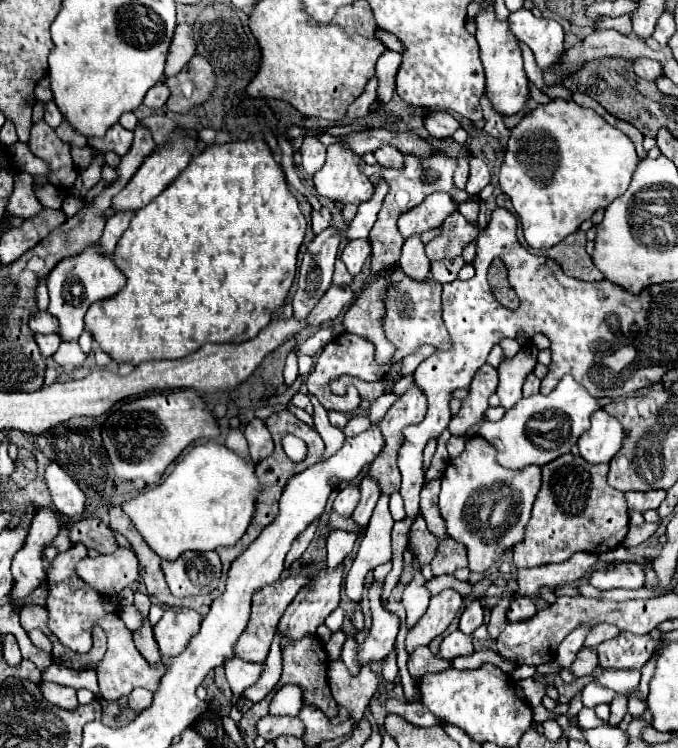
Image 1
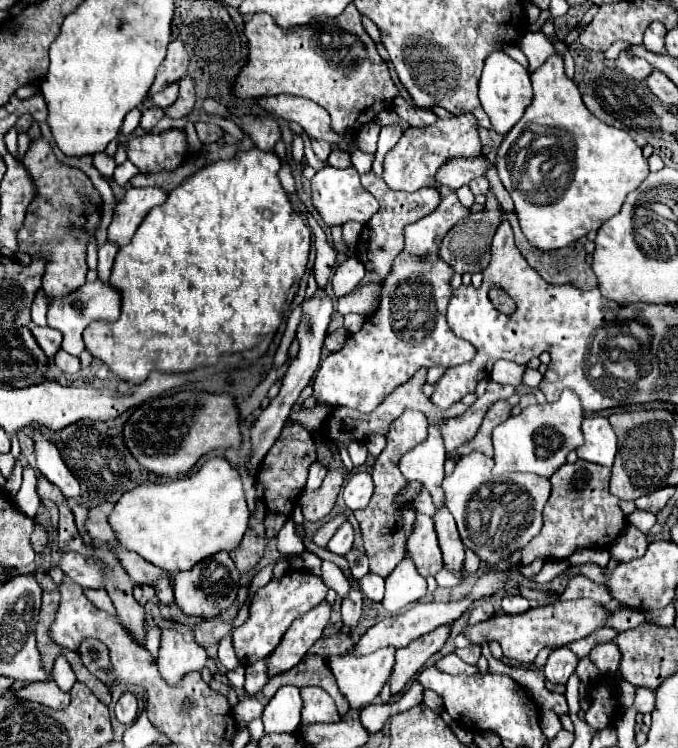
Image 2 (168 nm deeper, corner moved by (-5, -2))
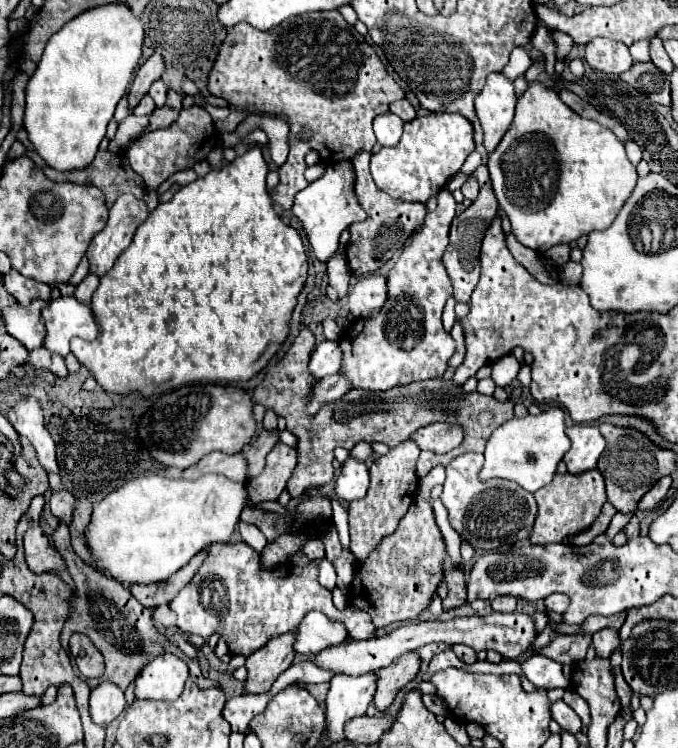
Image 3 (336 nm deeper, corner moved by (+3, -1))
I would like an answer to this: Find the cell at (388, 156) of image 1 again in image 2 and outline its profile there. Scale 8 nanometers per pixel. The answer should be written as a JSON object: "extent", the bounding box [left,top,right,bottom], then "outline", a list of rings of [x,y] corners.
{"extent":[382,112,482,192],"outline":[[[464,112],[458,116],[438,118],[438,122],[426,128],[408,128],[400,142],[384,158],[382,180],[392,190],[416,192],[420,188],[436,188],[436,172],[442,164],[452,158],[476,158],[480,156],[482,144],[478,136],[478,122],[474,114]]]}

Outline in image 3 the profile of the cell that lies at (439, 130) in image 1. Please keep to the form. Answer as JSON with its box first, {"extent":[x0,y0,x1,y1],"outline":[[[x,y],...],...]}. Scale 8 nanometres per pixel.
{"extent":[390,99,416,121],"outline":[[[406,99],[390,103],[390,111],[392,111],[394,115],[398,115],[402,121],[412,121],[412,119],[416,117],[416,111],[414,111],[414,107],[412,107],[412,105],[410,105]]]}

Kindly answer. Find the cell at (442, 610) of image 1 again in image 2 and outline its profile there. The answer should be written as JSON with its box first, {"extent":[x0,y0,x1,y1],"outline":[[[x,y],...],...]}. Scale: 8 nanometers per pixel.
{"extent":[388,626,450,696],"outline":[[[440,626],[430,634],[424,634],[422,638],[414,640],[410,646],[396,650],[396,664],[388,682],[392,696],[402,692],[408,686],[408,682],[414,680],[414,676],[422,670],[426,660],[444,646],[448,636],[450,626]]]}

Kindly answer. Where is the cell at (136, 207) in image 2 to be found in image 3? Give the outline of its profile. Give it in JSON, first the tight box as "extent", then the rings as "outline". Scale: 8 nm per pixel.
{"extent":[88,193,150,275],"outline":[[[130,193],[120,195],[110,209],[106,227],[92,239],[88,247],[90,271],[104,275],[114,265],[118,255],[130,245],[134,231],[142,221],[146,221],[148,213],[150,211],[144,199],[136,199]]]}

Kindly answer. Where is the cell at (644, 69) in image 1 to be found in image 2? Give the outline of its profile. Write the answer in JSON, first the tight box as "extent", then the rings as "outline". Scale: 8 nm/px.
{"extent":[616,52,652,80],"outline":[[[622,52],[622,54],[616,58],[616,68],[620,68],[626,76],[630,76],[630,78],[634,78],[634,80],[644,80],[646,74],[652,72],[652,66],[650,66],[646,60],[642,60],[642,58],[638,58],[638,56],[630,56],[628,52],[626,52],[626,54]]]}

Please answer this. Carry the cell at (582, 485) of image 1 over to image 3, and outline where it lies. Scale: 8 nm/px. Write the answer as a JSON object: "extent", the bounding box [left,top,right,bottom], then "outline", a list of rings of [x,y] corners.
{"extent":[530,469,606,545],"outline":[[[596,469],[572,475],[572,473],[556,473],[554,481],[534,493],[538,503],[538,515],[534,521],[534,529],[530,541],[534,545],[548,545],[548,543],[562,543],[568,537],[574,537],[586,531],[596,517],[600,515],[602,505],[606,503],[604,493],[604,477]]]}

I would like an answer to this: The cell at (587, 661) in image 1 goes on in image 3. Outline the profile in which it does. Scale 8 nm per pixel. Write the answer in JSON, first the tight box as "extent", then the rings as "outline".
{"extent":[592,629,620,657],"outline":[[[602,629],[598,633],[594,633],[594,639],[592,639],[592,647],[596,649],[596,655],[598,657],[610,657],[612,651],[620,645],[618,641],[618,631],[614,629]]]}

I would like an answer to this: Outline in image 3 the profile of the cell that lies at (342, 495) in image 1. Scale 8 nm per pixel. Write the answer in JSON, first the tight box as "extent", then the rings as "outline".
{"extent":[336,457,368,503],"outline":[[[348,457],[336,479],[336,497],[346,503],[358,501],[366,495],[368,481],[368,467],[362,461]]]}

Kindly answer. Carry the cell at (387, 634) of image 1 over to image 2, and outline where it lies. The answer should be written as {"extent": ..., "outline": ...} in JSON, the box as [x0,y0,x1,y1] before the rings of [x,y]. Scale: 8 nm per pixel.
{"extent":[328,648,396,710],"outline":[[[380,648],[372,654],[366,656],[350,656],[350,654],[338,654],[338,656],[330,656],[328,658],[328,666],[332,670],[332,674],[338,680],[338,688],[342,690],[342,696],[348,700],[350,708],[360,710],[364,706],[368,706],[382,690],[382,686],[388,682],[390,674],[392,674],[392,666],[394,666],[394,652],[396,648]]]}

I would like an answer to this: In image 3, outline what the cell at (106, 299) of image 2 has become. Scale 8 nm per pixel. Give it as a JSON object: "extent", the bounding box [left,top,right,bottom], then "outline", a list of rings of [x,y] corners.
{"extent":[42,295,98,357],"outline":[[[62,295],[52,299],[46,309],[42,309],[46,323],[44,347],[66,357],[70,353],[70,339],[82,337],[92,341],[98,335],[98,323],[94,311],[88,303],[78,301],[72,295]]]}

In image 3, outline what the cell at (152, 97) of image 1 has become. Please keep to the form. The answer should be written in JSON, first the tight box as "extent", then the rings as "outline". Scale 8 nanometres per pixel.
{"extent":[148,81,168,107],"outline":[[[154,81],[148,91],[148,95],[154,99],[156,107],[162,107],[166,103],[166,93],[168,93],[168,87],[162,81]]]}

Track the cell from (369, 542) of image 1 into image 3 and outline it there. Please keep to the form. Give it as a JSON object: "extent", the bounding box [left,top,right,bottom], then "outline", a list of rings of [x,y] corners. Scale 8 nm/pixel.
{"extent":[318,559,336,591],"outline":[[[322,559],[320,561],[320,575],[318,575],[318,581],[322,587],[326,587],[328,591],[332,591],[336,587],[336,571],[332,567],[332,563],[328,559]]]}

